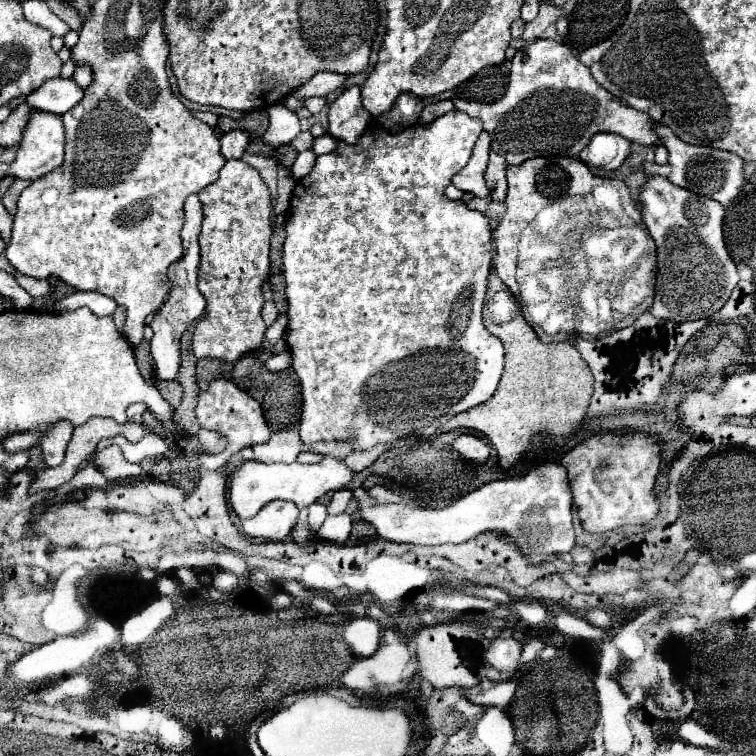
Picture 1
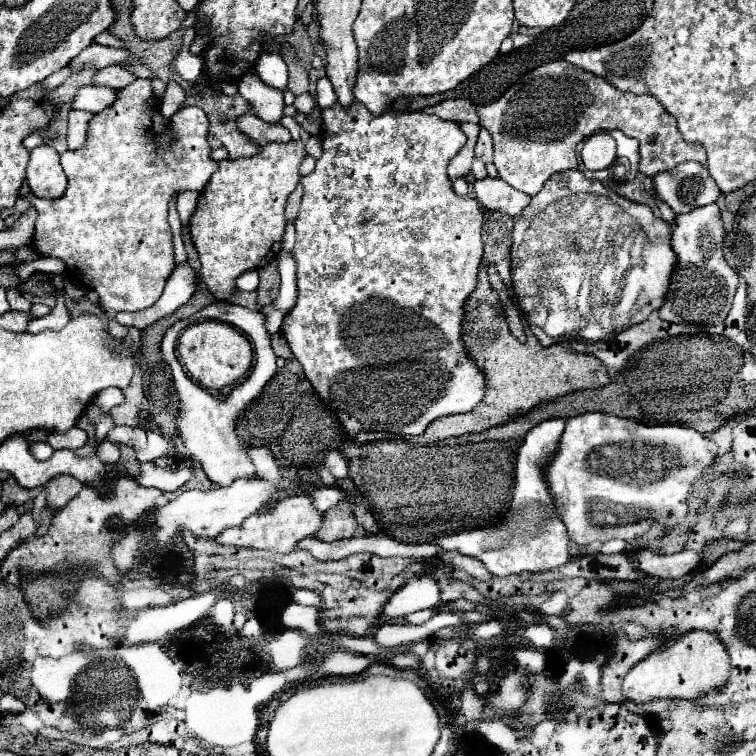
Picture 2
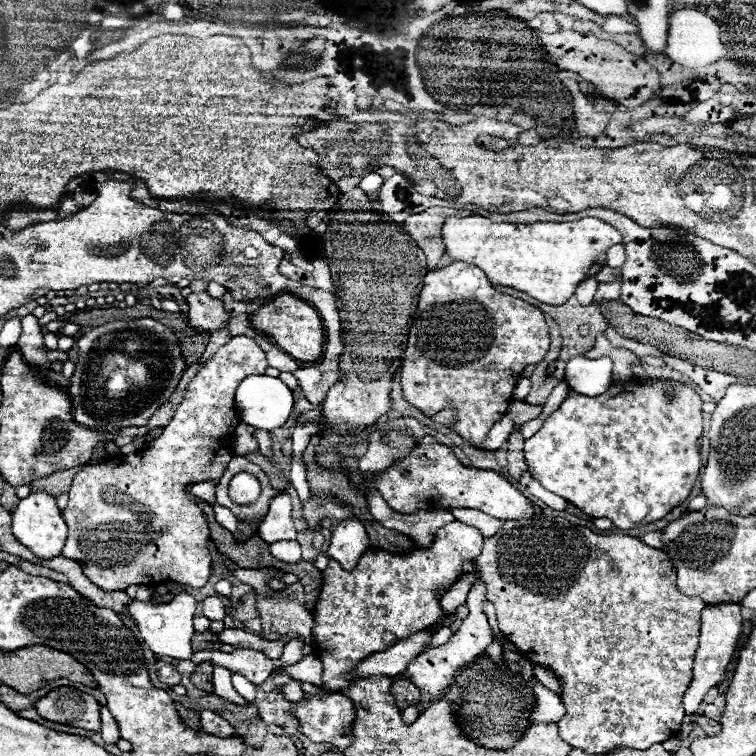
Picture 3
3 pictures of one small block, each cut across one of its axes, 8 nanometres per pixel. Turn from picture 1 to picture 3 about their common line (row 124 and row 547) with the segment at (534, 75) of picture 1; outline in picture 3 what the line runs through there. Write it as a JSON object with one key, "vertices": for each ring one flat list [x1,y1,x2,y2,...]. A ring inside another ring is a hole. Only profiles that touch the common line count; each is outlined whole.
{"vertices":[[534,516,528,520,510,520,504,522,504,528,500,528,498,534,484,540,484,550,476,558,476,564,480,570,480,580,488,588,488,600,496,606,498,624,502,634,514,642,514,646,522,652,524,658,532,660,534,664,542,664,554,670,556,676,564,680,562,688,562,702,566,706,566,716,558,722,560,736,564,742,568,742,572,748,584,750,588,754,606,754,616,748,636,748,646,750,656,742,666,742,672,738,682,724,684,708,682,708,682,696,692,680,692,664,698,650,698,636,700,636,700,612,706,606,704,600,698,596,684,596,676,588,676,568,672,568,672,562,664,550,650,548,642,540,632,536,596,536,592,530,584,526,576,526,564,518,546,518,546,516]]}

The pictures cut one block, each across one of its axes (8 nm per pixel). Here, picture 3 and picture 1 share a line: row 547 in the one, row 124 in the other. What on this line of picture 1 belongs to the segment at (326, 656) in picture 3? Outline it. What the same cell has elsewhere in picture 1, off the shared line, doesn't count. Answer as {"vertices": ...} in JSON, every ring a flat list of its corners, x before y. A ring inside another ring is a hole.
{"vertices":[[452,110,440,118,436,118,432,124,428,126,410,126,398,134,390,134,390,132,384,132,376,126,370,126,362,138,356,142,356,144,344,144,344,142,338,142,338,148,332,152,332,154,324,154,324,156,318,156,316,160,316,166,314,170,306,176,306,178,300,178,296,180,296,186,294,186,294,200,290,204,290,216,286,220,286,240,284,240,284,248,282,248,282,264,284,264,284,278,286,278,286,298,288,298,288,328,286,328,286,340,288,340,288,346,290,346,290,352,294,356,294,372,300,380,300,386,302,386,302,426,300,426,300,440,304,444,312,444,312,442,318,442,318,440,344,440,344,438,354,438,356,440,356,450,368,450,376,444,394,444,396,440,402,440,406,436,420,436,420,438,426,438,426,436,434,436,440,426,444,426,452,416,456,416,456,410,470,410,482,402,486,402,494,392,496,392,496,386,500,382,500,376,502,376,502,364,504,364,504,346,502,342,490,334,486,330,486,326,482,324,482,302,484,302,484,296,486,296,486,290,488,290,488,276,492,272,492,258,494,258,494,246,488,238,488,216,478,212,478,210,468,210,464,202,452,202,444,196,444,188,450,184,452,176,464,168,470,160,470,154,472,154,472,148,474,148,474,142,478,140,482,132,482,122,478,118,472,118,468,116,466,112,458,112,458,110]]}

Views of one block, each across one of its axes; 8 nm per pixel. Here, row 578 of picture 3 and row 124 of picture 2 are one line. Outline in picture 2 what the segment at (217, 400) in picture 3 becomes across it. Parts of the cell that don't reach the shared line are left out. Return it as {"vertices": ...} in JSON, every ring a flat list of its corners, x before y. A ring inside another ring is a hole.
{"vertices":[[138,78,130,86,122,88,118,92,118,100,114,102,114,106,94,114,92,122,90,122,90,128,88,128,86,146,76,150,76,152,68,150,68,152,62,154,62,168,64,168,64,174,68,176,66,194,58,200,40,200,40,198,32,200,32,204,38,212,38,220,36,220,36,248,38,248,38,252,42,256,54,256,54,258,64,260,66,266,68,266,68,274,74,276,74,280,82,282,84,288,88,288,88,290,96,290,98,296,100,296,100,306,106,312,106,316,116,316,120,310,144,310,160,298,160,294,164,290,164,282,168,280,168,276,174,270,174,246,172,246,172,232,170,232,170,226,168,226,168,202,170,202,174,192,180,194,184,190,204,190,210,176,218,170,218,162,210,160,210,150,212,148,208,144,208,118,206,118,204,110,200,110,196,106,186,106,186,108,180,108,172,116,172,120,164,120,162,114,160,114,158,104,148,104,152,96,154,96,154,92,152,92,150,80],[172,132,176,132,176,144,170,142],[156,136,160,136,158,142,156,142]]}

